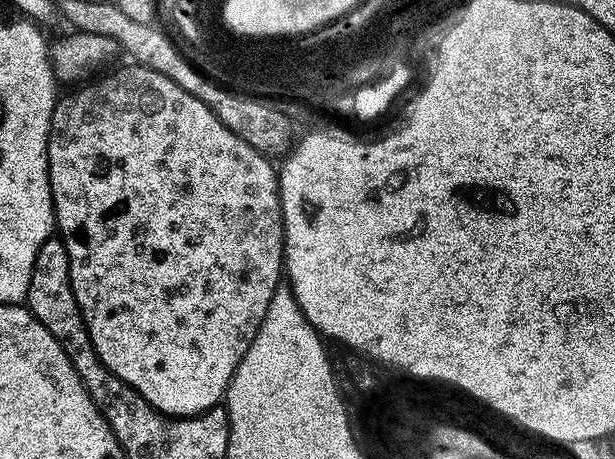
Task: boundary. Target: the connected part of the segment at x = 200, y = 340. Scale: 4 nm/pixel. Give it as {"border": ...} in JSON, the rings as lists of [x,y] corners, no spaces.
{"border":[[[139,63],[131,67],[122,68],[103,80],[95,79],[90,82],[95,84],[87,83],[82,86],[87,88],[71,96],[63,95],[61,107],[48,116],[48,170],[54,219],[68,250],[72,290],[100,362],[104,362],[116,378],[128,382],[128,386],[139,392],[155,412],[163,412],[166,416],[201,416],[227,395],[230,380],[256,338],[268,304],[272,302],[273,292],[280,285],[284,272],[284,245],[278,174],[275,165],[270,165],[271,161],[265,155],[228,130],[228,126],[224,126],[199,98],[154,69]]]}

